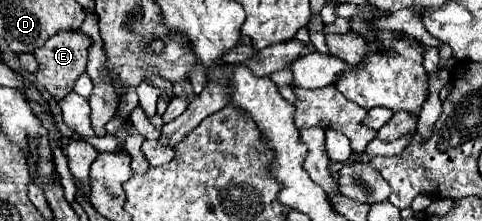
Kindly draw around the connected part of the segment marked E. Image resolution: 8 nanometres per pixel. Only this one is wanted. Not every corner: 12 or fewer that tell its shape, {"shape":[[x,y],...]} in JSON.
{"shape":[[58,32],[34,54],[36,82],[56,100],[72,92],[90,38]]}

